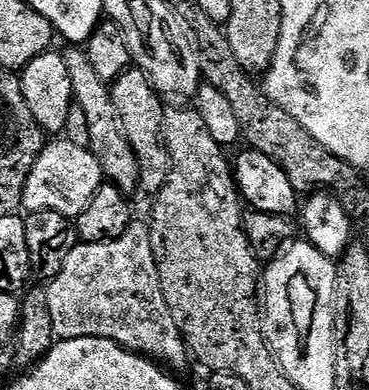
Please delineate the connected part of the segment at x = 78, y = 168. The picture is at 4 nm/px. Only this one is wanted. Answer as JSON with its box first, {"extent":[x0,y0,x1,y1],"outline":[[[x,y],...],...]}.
{"extent":[23,138,100,218],"outline":[[[65,138],[49,141],[34,162],[24,187],[23,207],[28,212],[57,212],[69,218],[79,216],[92,201],[92,194],[100,189],[100,164],[91,150],[78,148]]]}

